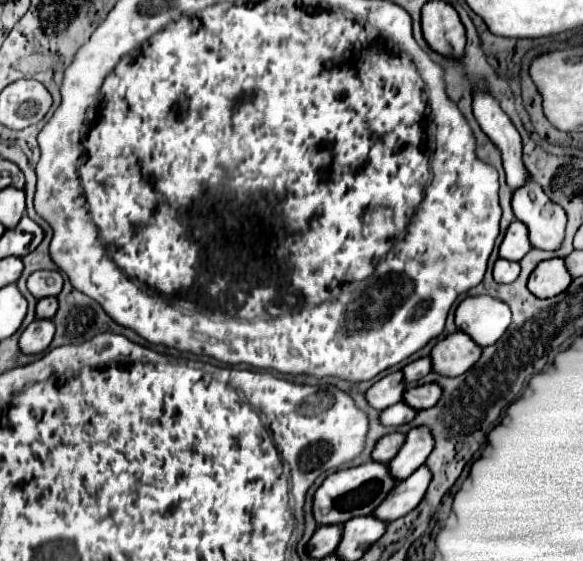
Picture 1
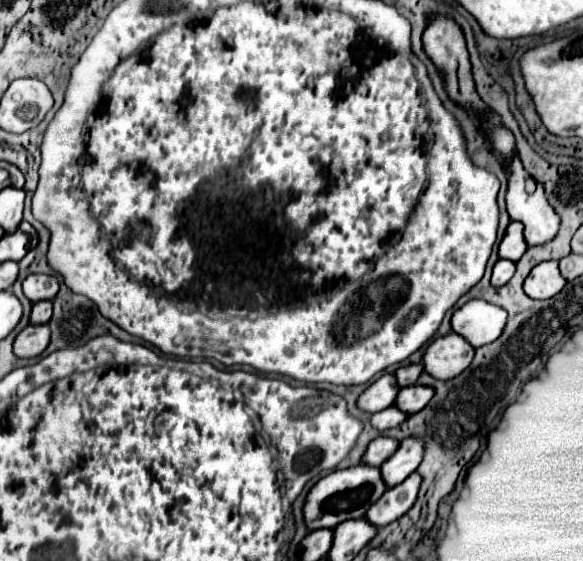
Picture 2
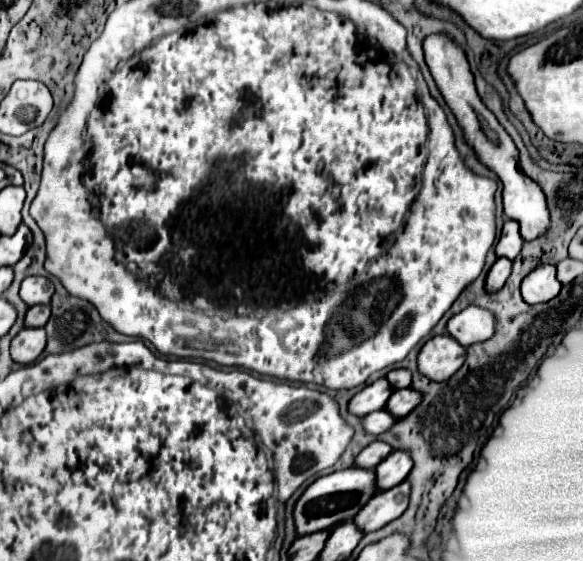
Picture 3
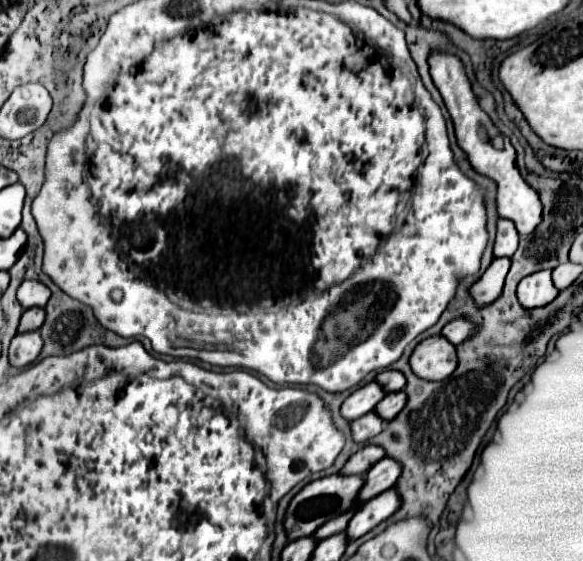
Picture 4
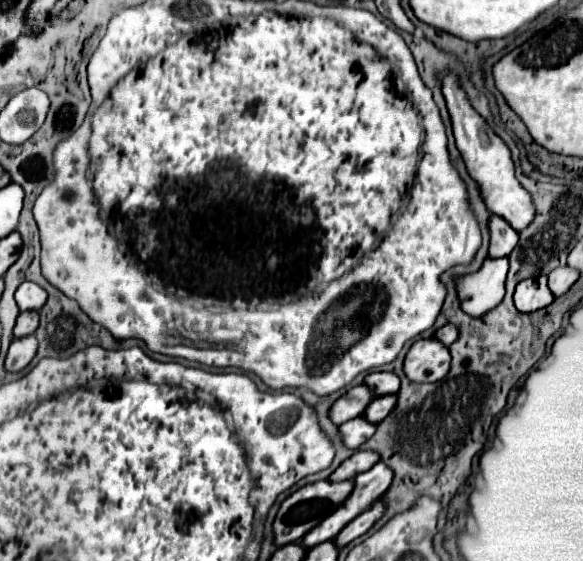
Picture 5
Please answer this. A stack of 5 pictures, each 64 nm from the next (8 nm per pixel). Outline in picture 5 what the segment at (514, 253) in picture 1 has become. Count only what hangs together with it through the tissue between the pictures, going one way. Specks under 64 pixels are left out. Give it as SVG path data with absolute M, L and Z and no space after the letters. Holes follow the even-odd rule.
M490 216L490 258L510 256L518 244L518 232L500 216Z

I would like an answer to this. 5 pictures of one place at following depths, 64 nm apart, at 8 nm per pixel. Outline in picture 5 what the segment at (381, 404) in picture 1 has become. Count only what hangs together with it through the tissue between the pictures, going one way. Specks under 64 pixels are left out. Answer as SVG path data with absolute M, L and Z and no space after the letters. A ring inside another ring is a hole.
M354 386L350 388L340 400L332 406L332 420L334 424L344 424L346 420L358 418L364 414L368 404L376 398L376 394L368 386Z

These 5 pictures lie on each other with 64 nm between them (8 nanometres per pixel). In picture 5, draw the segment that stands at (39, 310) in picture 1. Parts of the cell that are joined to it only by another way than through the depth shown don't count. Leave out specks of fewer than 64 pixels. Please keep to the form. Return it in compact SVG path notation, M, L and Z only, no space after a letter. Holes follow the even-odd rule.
M26 310L18 316L16 328L14 328L14 338L22 338L28 334L34 334L40 324L40 314L36 310Z

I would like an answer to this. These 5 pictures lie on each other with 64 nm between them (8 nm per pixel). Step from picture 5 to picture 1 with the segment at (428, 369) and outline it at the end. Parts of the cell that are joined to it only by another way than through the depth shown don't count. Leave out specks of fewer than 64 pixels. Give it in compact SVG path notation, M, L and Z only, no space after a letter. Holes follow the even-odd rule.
M456 332L440 340L432 348L432 370L444 376L460 376L470 370L482 356L482 346L478 346L468 334Z

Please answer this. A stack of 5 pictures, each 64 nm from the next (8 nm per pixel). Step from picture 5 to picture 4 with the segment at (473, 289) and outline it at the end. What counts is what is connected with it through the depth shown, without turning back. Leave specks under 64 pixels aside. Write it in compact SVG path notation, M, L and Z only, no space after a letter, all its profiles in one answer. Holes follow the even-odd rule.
M494 258L492 260L488 270L482 274L482 278L470 288L470 292L478 304L488 304L488 300L494 300L496 296L500 296L508 268L510 268L508 258Z

